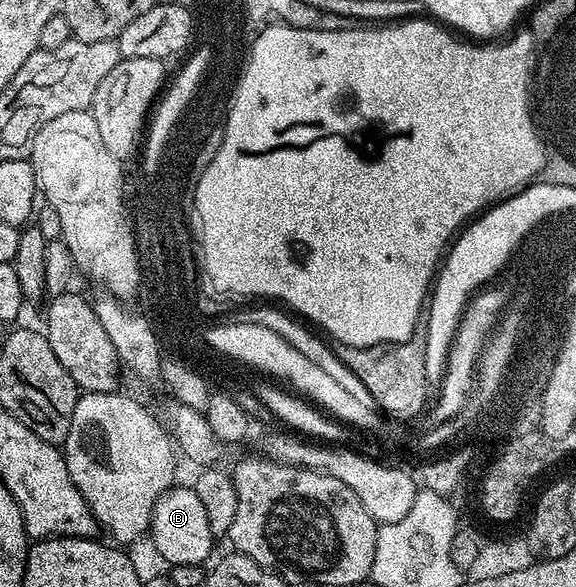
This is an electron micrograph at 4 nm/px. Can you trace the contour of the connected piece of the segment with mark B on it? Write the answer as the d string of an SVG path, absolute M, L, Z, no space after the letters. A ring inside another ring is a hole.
M172 486L165 494L161 494L161 498L157 498L151 515L149 537L161 553L164 565L206 565L212 559L211 547L217 544L217 540L209 530L209 518L205 515L205 505L201 503L201 498L197 498L194 487L179 487Z

